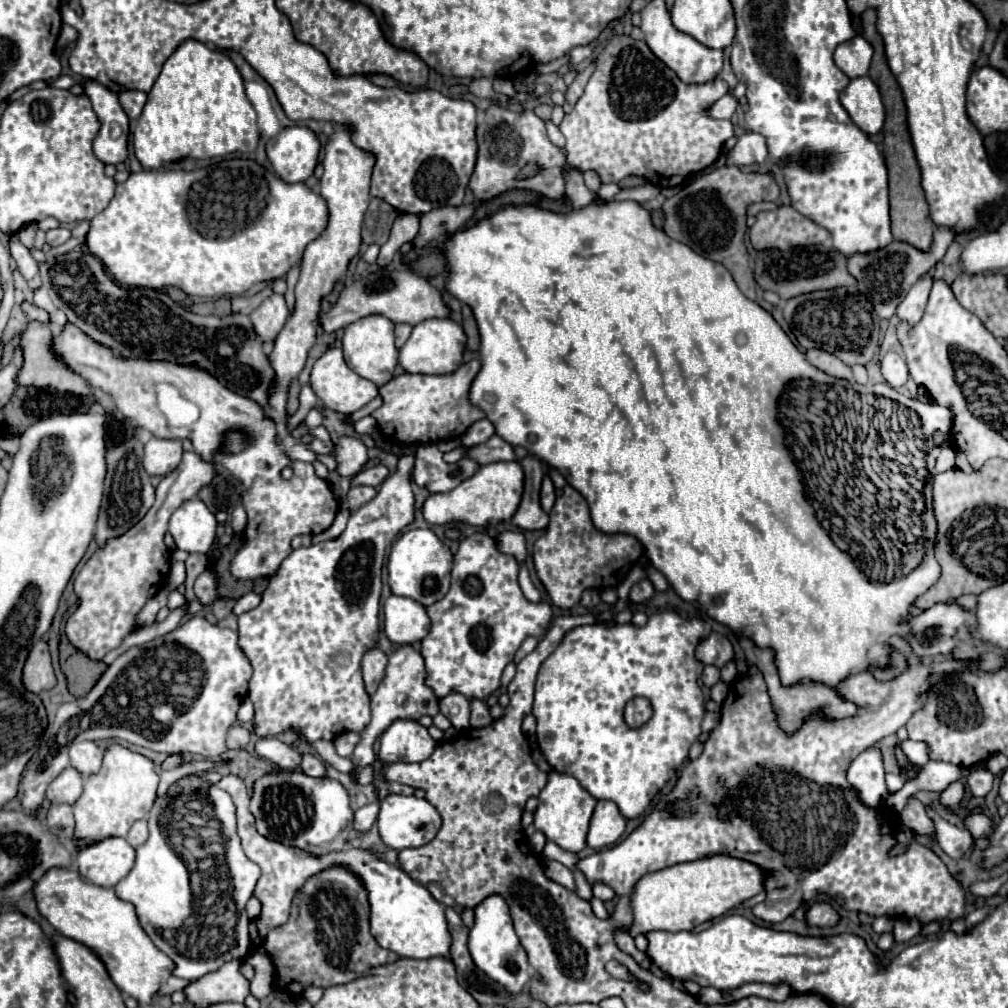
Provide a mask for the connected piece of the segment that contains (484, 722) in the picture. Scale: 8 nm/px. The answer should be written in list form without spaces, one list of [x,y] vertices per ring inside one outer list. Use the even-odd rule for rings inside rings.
[[[471,699],[469,725],[471,725],[471,727],[487,727],[491,721],[493,721],[493,717],[489,715],[489,709],[487,709],[485,701],[481,701],[481,699]]]

